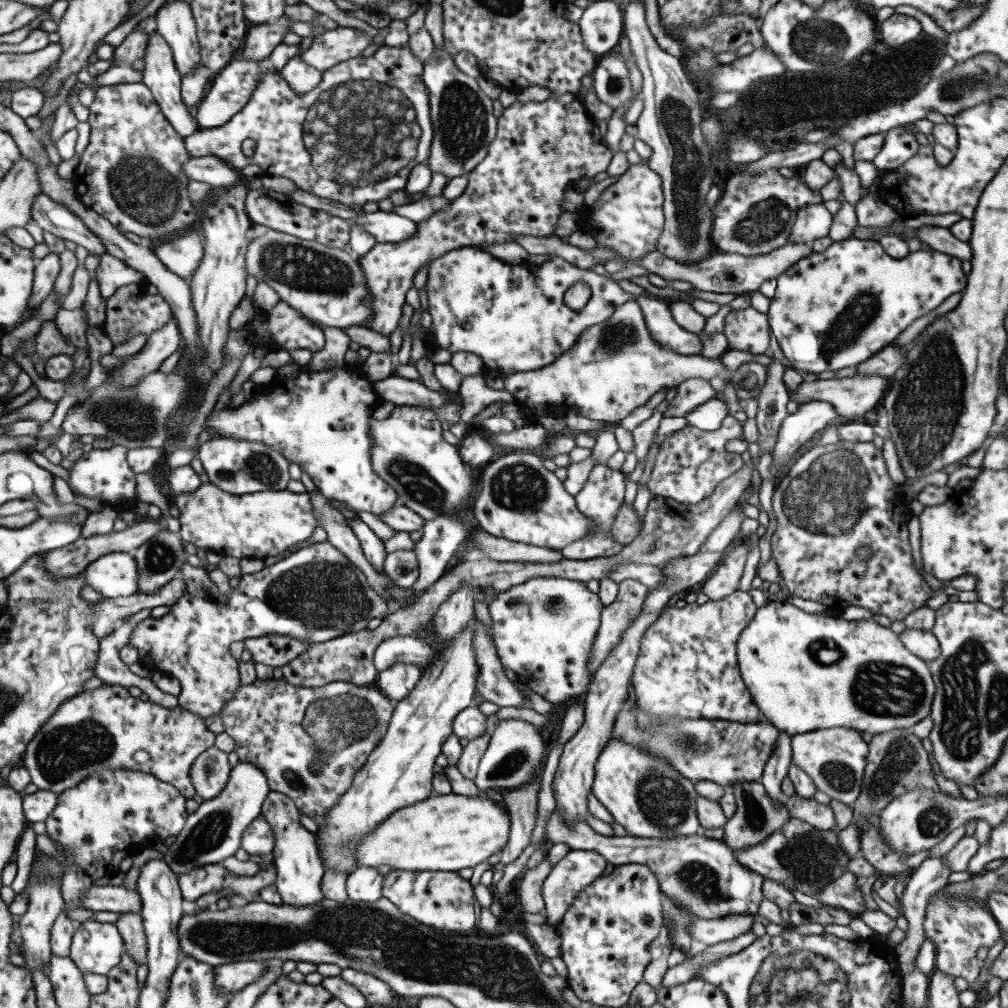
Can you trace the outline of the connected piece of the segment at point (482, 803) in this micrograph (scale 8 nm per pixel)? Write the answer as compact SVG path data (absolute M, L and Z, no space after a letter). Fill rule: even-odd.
M485 792L474 796L433 794L422 802L397 810L375 832L363 838L357 846L357 866L387 864L400 870L450 872L474 868L507 845L510 823L507 807L487 797Z

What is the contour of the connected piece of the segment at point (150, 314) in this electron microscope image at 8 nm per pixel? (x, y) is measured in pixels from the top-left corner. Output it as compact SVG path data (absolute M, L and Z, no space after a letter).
M141 283L128 284L118 288L114 295L106 300L105 314L106 318L102 329L114 347L124 344L138 334L146 334L149 337L173 319L173 312L164 297L160 294L156 294L156 296L148 294L146 285Z

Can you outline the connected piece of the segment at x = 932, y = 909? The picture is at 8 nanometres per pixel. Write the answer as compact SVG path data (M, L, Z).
M945 886L928 899L923 925L927 938L936 947L936 968L954 977L965 978L969 988L979 977L982 969L982 962L976 957L978 948L980 946L990 948L998 939L1005 938L995 916L988 909L972 901L964 901L964 903L958 901L945 890Z

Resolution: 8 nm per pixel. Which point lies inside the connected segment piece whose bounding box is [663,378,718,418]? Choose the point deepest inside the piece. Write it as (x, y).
(695, 391)

